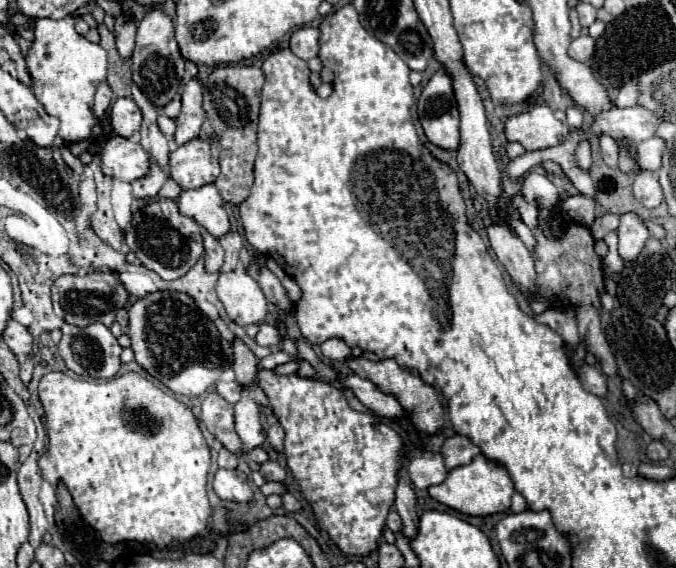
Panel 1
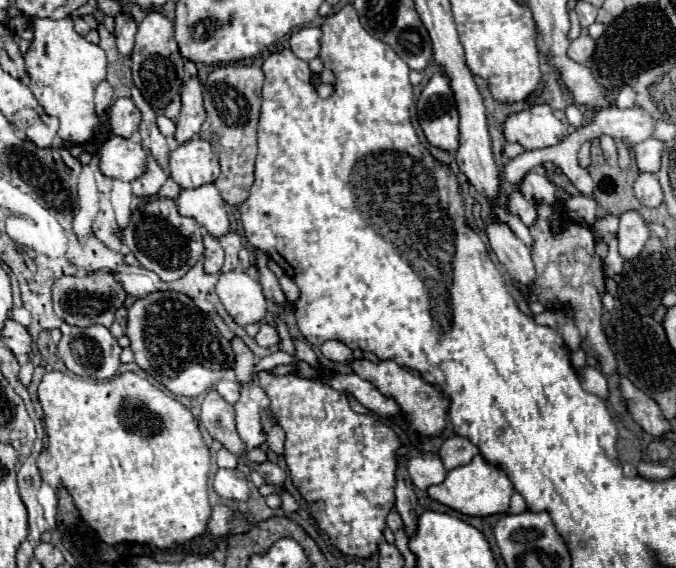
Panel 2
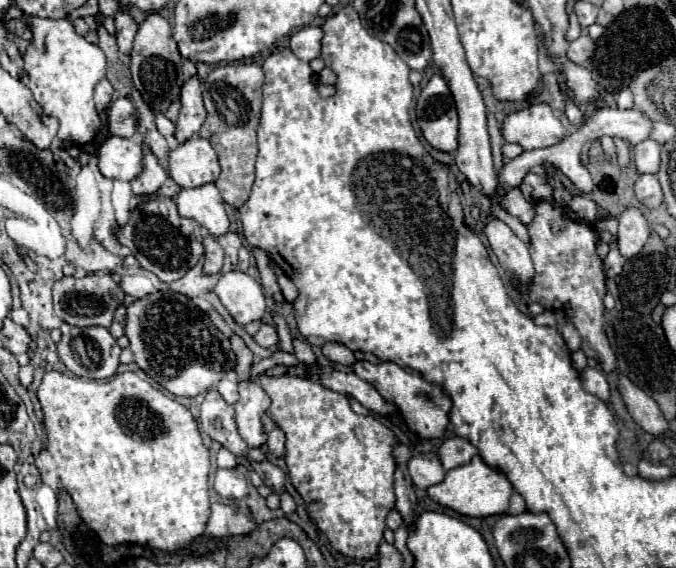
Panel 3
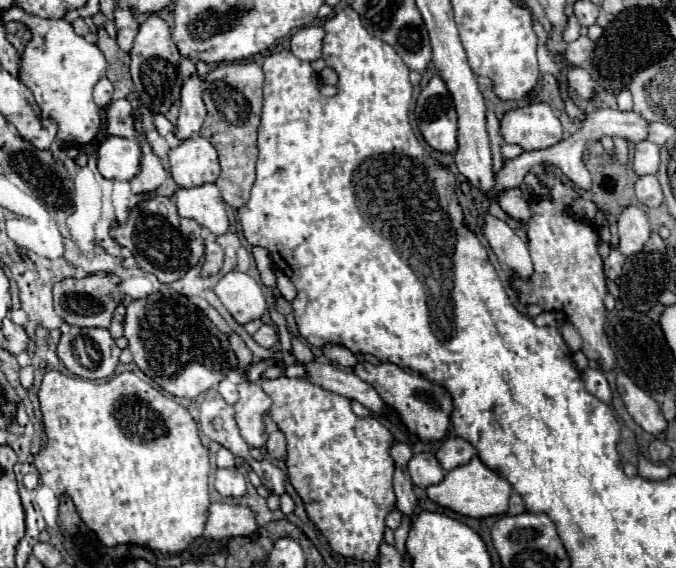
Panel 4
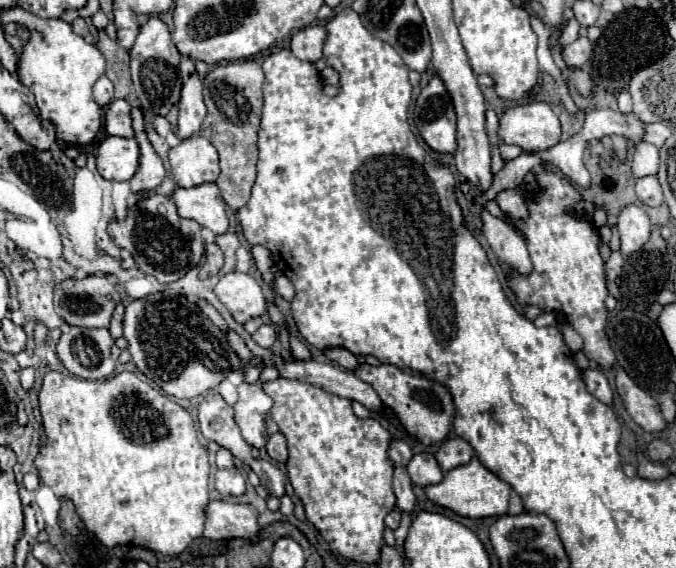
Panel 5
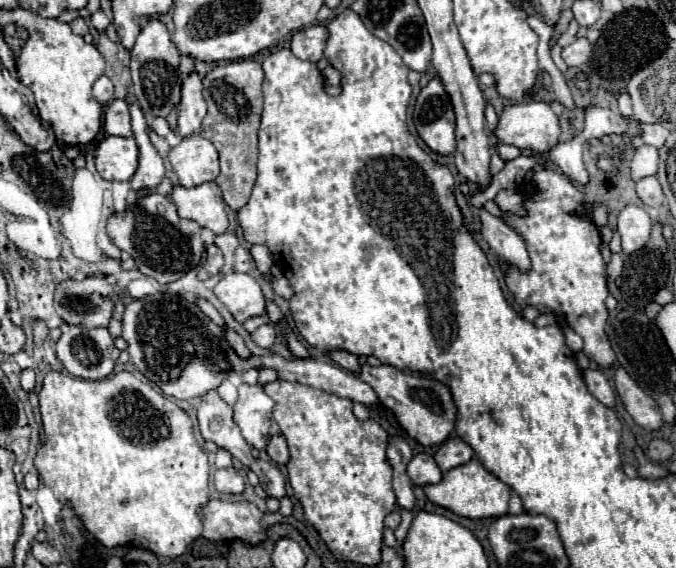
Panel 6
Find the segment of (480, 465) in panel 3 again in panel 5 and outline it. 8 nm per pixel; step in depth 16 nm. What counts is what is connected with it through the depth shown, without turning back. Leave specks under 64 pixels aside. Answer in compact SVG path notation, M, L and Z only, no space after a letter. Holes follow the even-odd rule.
M476 456L468 464L462 464L460 468L452 468L450 472L446 472L442 482L426 486L424 492L434 504L448 508L466 518L490 518L490 516L502 516L508 512L510 486L502 482L496 474L486 470Z

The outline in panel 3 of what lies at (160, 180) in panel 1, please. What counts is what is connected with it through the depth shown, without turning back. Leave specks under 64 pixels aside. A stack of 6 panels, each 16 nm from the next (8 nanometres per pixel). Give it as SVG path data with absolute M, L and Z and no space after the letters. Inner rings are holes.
M142 144L142 148L144 148L144 168L142 168L140 176L136 176L130 182L132 184L132 192L134 194L154 194L164 184L168 174L160 166L156 156L152 156L152 150L146 144Z

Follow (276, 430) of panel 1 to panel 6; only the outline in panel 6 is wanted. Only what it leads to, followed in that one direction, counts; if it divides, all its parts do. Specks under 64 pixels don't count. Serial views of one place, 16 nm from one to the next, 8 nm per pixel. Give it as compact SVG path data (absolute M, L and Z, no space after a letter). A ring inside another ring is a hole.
M272 436L270 442L268 442L268 448L266 448L270 460L274 460L276 464L280 466L286 466L288 460L290 460L290 454L288 454L288 446L286 446L286 440L284 436Z

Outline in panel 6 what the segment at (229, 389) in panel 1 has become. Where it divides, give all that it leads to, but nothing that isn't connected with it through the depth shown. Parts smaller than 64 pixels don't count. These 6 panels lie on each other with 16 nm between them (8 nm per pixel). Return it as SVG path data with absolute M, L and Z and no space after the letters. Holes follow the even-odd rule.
M224 380L220 386L218 386L218 394L220 394L220 398L226 402L226 404L234 404L236 402L236 398L238 398L238 394L236 394L236 386L232 386L228 380Z

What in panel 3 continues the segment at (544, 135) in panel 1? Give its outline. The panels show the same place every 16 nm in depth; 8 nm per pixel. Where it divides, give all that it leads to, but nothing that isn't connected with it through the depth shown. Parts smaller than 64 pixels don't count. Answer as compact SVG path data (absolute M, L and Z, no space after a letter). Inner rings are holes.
M532 104L506 114L502 136L510 144L520 144L524 150L538 150L558 144L564 138L564 126L548 104Z

